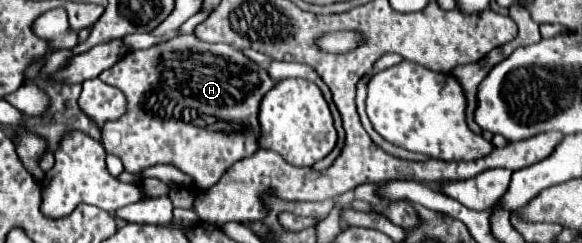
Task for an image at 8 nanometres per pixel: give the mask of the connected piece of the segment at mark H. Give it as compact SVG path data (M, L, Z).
M194 33L176 35L148 49L128 51L120 63L114 63L114 67L102 71L100 79L122 89L128 97L128 113L122 119L110 121L102 127L102 145L106 153L120 157L124 171L128 173L142 173L150 165L174 161L178 169L194 179L194 187L200 191L210 189L236 161L252 157L258 151L258 103L276 83L264 67L250 61L240 49L226 43L200 41Z

